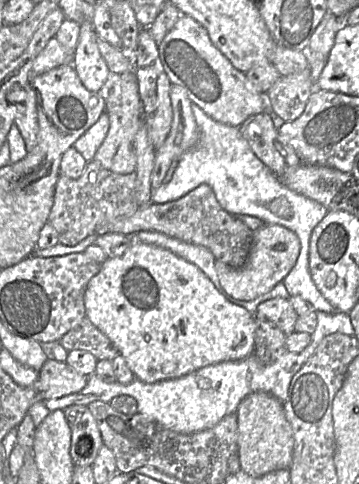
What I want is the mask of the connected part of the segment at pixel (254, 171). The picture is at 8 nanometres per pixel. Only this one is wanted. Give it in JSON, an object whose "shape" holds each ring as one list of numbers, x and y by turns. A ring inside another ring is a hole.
{"shape":[[191,103,191,109,199,129,196,146,185,152,168,184,152,189,151,201,164,204,187,195,202,184,209,185,221,205,228,213,248,215,261,219,265,224,283,226,295,234,301,242,300,255,291,272,283,280,290,296,300,296,311,303,315,311,336,312,333,306,317,289,309,269,310,239,314,228,327,215,329,210,322,204,298,194,288,188,251,150,238,127,217,122,209,117,198,105],[286,198,292,214,283,214,281,205,272,206,274,200]]}

